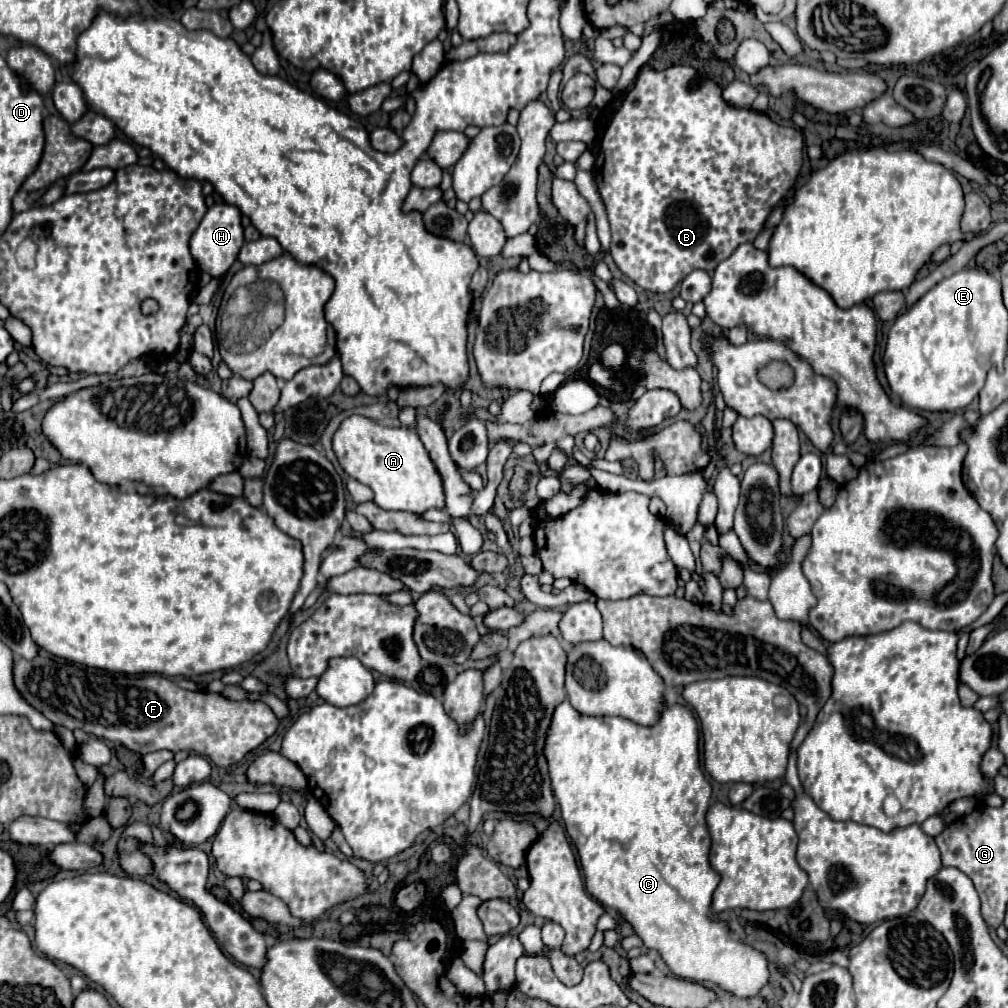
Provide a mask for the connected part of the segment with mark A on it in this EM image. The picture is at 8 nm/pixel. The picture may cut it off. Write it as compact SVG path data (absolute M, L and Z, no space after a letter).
M348 416L340 424L338 432L334 434L334 452L338 456L340 466L344 468L344 472L348 476L360 480L362 484L366 484L374 490L374 502L380 508L406 510L406 512L416 512L416 514L420 514L428 508L438 508L438 510L446 508L446 496L442 492L442 478L440 478L434 462L430 460L430 454L424 448L422 440L410 428L404 428L404 426L388 428L388 426L374 424L370 418L364 418L364 416Z

